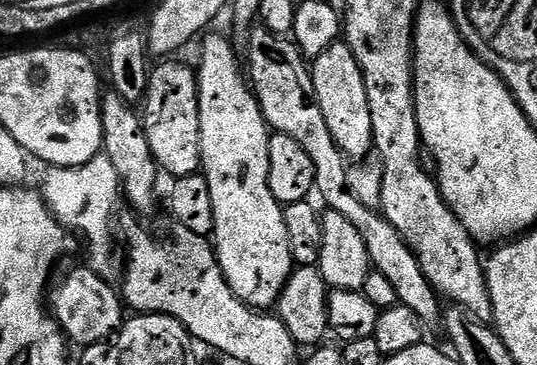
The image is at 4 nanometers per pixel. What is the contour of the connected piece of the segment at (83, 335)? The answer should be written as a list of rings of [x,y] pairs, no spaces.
[[[88,267],[73,270],[53,293],[54,289],[49,297],[49,309],[68,342],[75,344],[76,341],[79,347],[86,347],[109,339],[123,325],[125,302],[120,290],[109,287]]]

